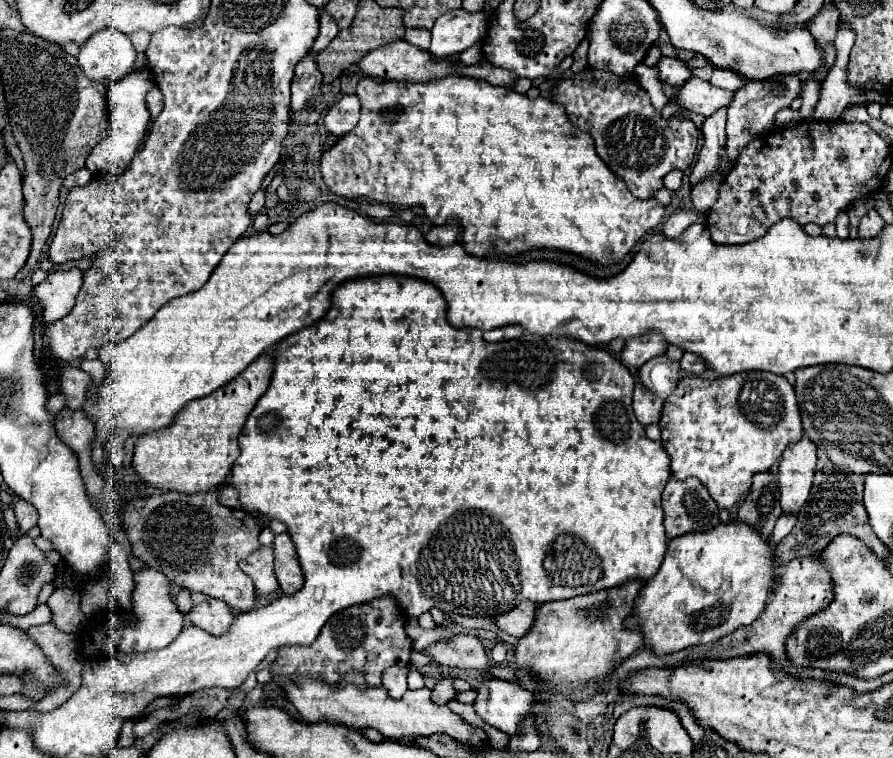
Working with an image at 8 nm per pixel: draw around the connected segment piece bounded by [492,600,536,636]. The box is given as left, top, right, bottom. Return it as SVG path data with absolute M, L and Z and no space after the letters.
M522 600L514 610L506 612L506 614L500 614L494 620L494 624L510 634L510 636L522 636L524 632L528 632L528 628L532 626L532 620L534 620L534 610L536 610L536 604L534 602L528 602L528 600Z

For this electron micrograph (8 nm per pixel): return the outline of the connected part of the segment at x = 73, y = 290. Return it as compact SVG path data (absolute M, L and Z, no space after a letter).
M72 268L66 272L50 272L48 278L32 288L32 298L40 306L44 322L64 318L74 306L76 294L82 286L82 270Z

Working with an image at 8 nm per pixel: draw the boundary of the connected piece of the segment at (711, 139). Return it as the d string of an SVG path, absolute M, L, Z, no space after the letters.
M720 108L716 110L716 114L708 116L704 120L704 126L702 126L702 148L696 156L696 162L694 162L694 168L692 168L692 174L690 174L690 182L700 182L702 178L710 176L716 166L720 166L720 158L724 158L724 144L726 144L726 110L728 108Z

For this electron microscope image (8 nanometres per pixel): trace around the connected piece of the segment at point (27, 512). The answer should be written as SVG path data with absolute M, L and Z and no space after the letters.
M20 500L16 506L14 506L14 512L16 512L16 520L22 528L22 532L28 532L32 526L36 526L36 520L38 520L38 512L32 504L28 504L26 500Z

